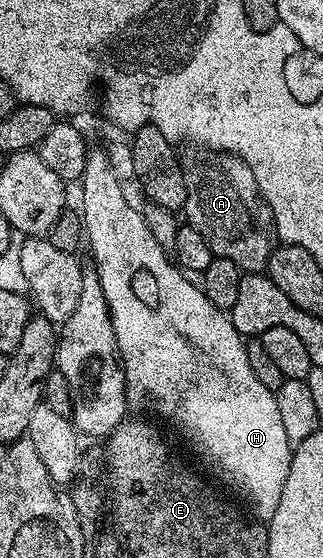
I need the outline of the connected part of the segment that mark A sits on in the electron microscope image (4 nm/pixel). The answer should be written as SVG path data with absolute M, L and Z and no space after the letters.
M196 151L193 157L184 157L182 161L184 182L186 183L186 203L182 213L186 215L187 224L193 225L210 243L213 257L230 259L244 273L264 273L268 267L268 260L278 244L276 223L272 219L268 204L260 195L260 188L256 177L252 174L249 165L238 156L230 153L217 153L215 151Z

